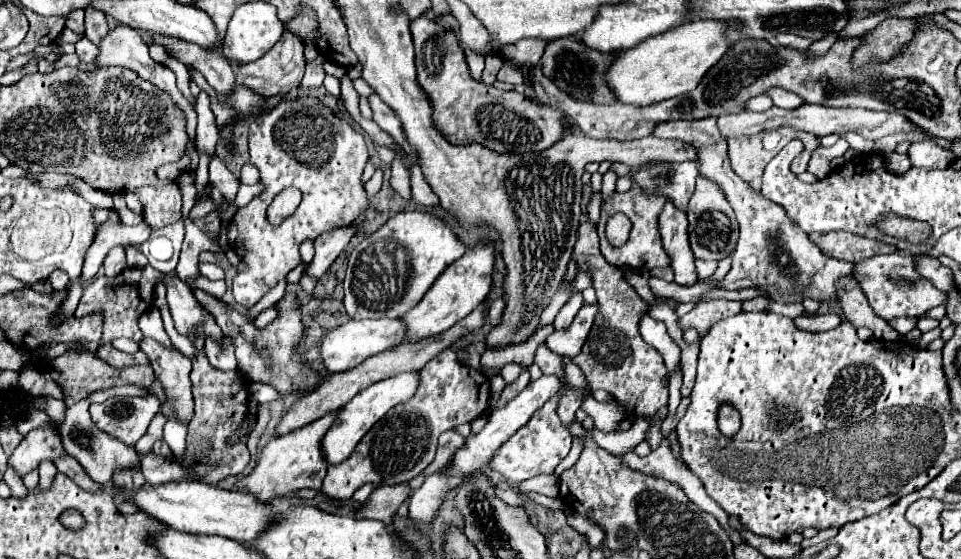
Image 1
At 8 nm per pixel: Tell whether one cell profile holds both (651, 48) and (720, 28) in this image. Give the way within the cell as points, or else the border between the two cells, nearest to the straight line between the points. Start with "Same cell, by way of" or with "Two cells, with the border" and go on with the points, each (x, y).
Same cell, by way of (685, 40)

